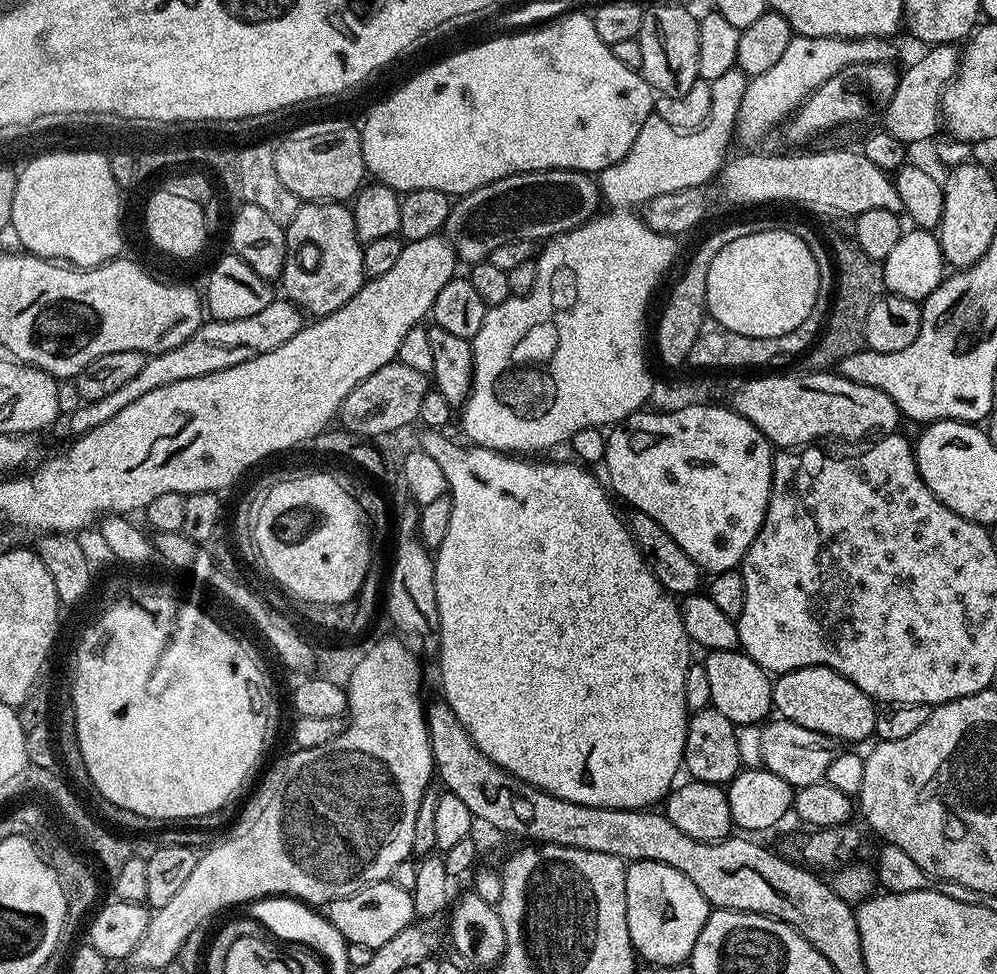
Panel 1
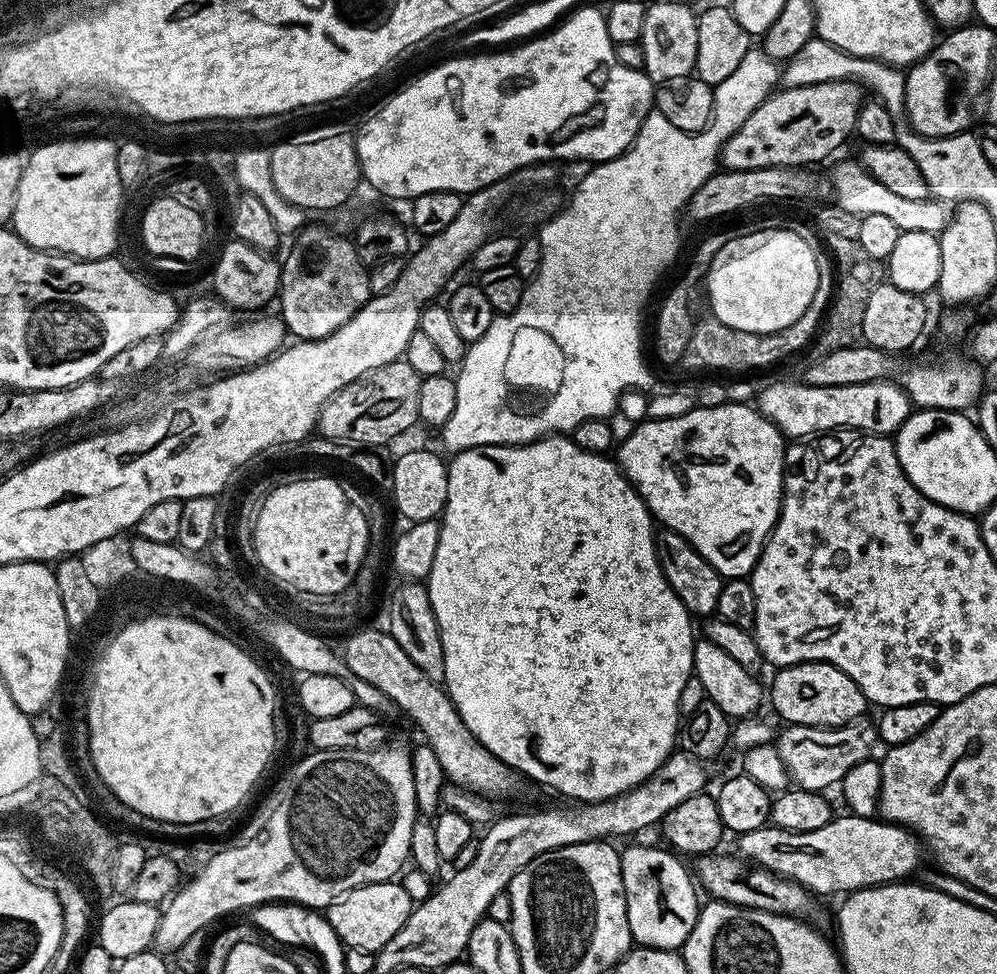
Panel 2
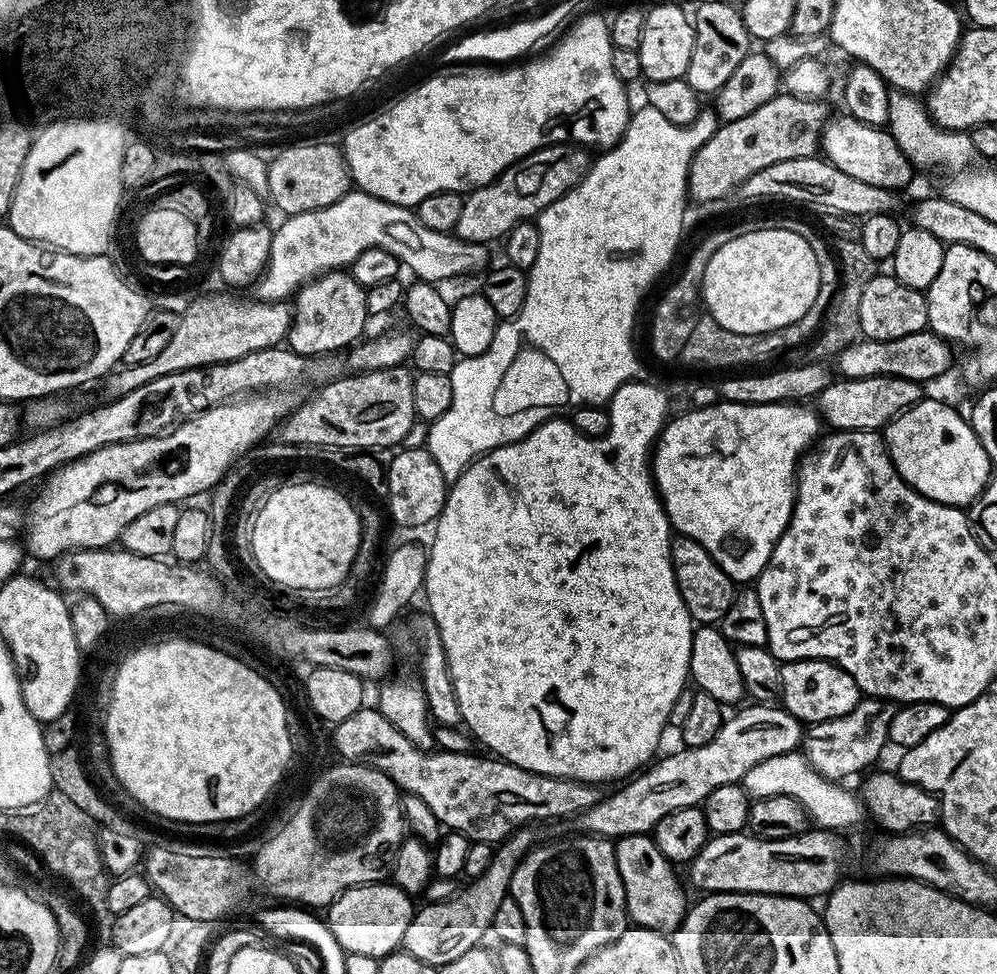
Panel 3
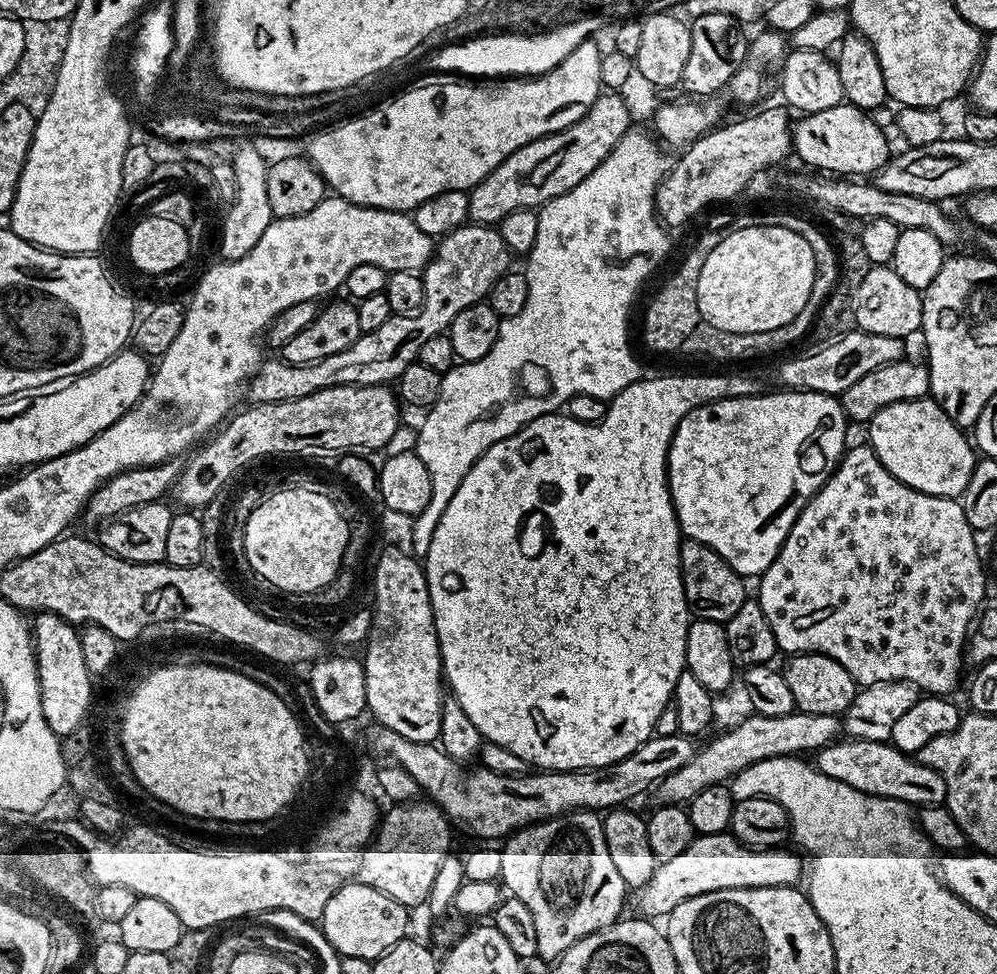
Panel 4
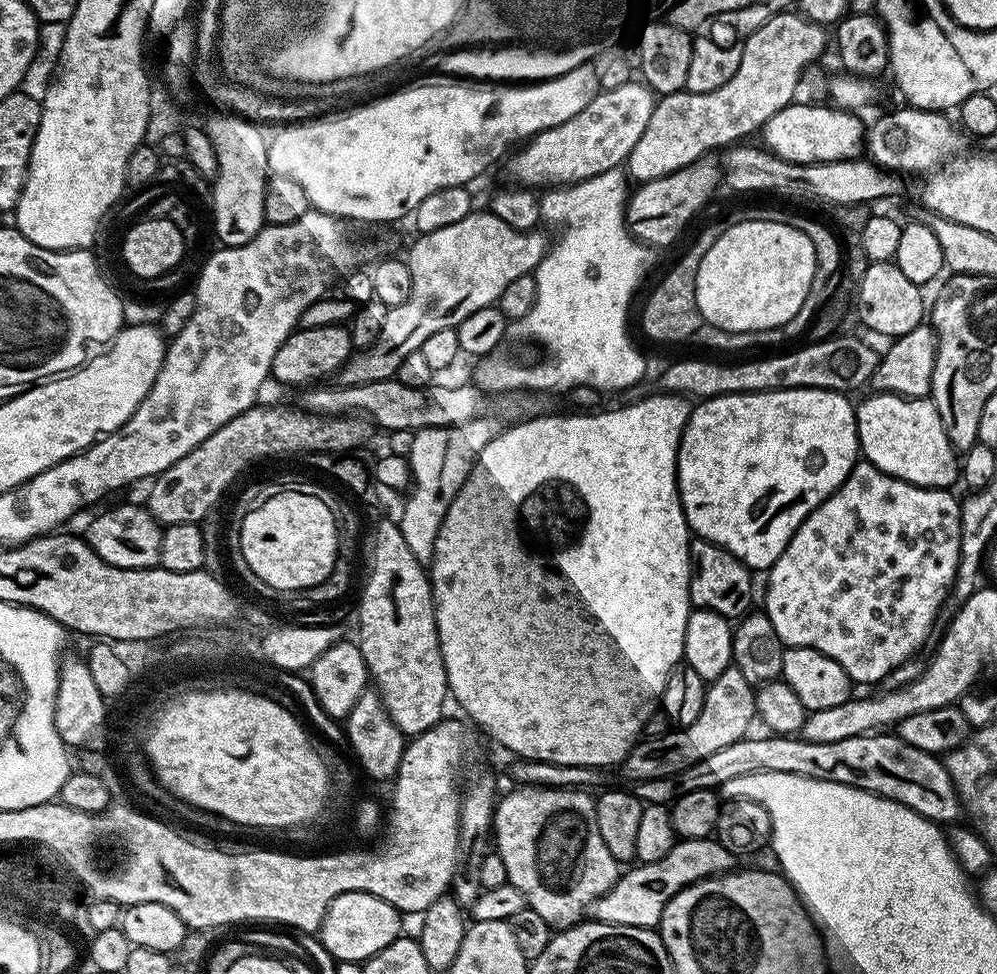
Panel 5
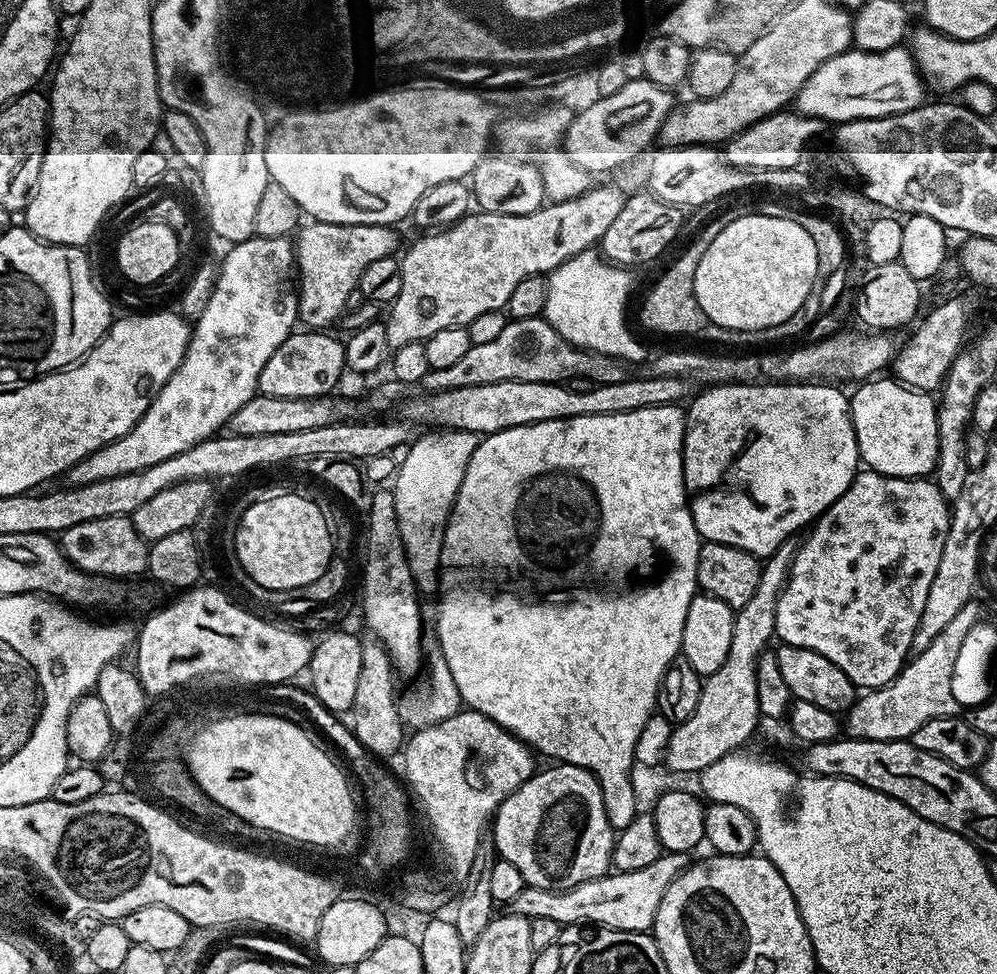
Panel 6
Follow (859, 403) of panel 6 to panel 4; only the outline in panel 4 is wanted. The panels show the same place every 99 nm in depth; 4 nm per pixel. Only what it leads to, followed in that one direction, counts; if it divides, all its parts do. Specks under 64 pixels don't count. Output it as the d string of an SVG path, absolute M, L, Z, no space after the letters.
M935 399L894 402L878 410L878 414L874 414L874 418L867 421L866 428L868 428L867 443L876 451L876 456L882 462L882 466L886 466L890 474L894 474L894 478L898 478L914 490L931 496L963 497L978 456L974 451L973 441L969 437L967 440L964 437L967 435L962 429L954 422L950 422L950 418L946 418L946 414L938 407Z

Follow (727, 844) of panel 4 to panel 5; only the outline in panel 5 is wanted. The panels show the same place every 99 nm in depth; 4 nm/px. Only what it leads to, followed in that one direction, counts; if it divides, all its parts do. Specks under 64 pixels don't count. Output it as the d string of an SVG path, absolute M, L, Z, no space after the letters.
M677 839L666 858L658 858L658 862L649 864L637 863L632 866L636 868L629 872L627 869L606 895L592 903L591 919L600 920L604 924L655 929L670 898L700 880L709 880L711 876L723 876L725 872L733 871L732 860L734 861L734 854L726 850L726 846L722 846L719 839Z

